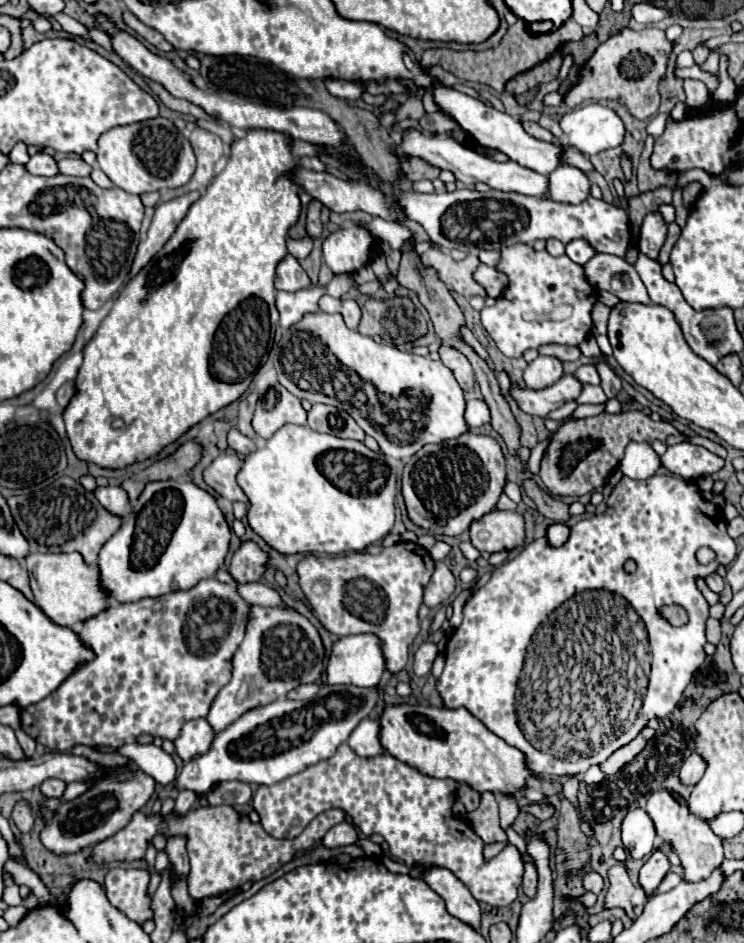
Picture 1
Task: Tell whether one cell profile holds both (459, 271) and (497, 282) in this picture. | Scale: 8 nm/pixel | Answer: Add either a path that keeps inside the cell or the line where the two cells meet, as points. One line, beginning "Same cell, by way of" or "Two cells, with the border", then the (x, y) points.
Two cells, with the border (481, 263), (478, 266), (478, 269), (475, 271), (475, 279), (486, 289), (487, 296)

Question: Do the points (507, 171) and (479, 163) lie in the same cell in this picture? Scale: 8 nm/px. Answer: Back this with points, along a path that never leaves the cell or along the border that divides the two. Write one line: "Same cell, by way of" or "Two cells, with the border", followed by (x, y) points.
Same cell, by way of (493, 169)

